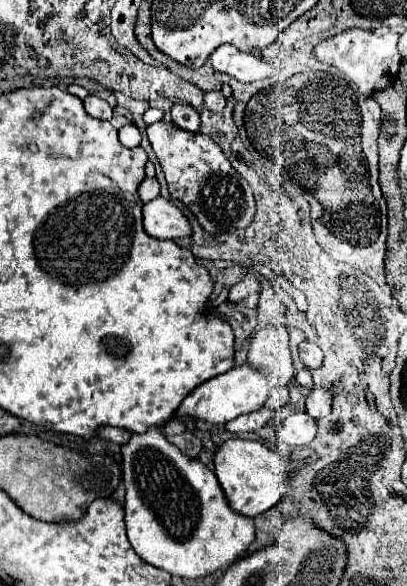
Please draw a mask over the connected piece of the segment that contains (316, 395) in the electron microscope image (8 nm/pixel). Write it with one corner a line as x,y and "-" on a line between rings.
316,387
310,391
310,395
306,399
306,413
314,419
326,417
330,413
330,405
332,405
330,391
324,387

